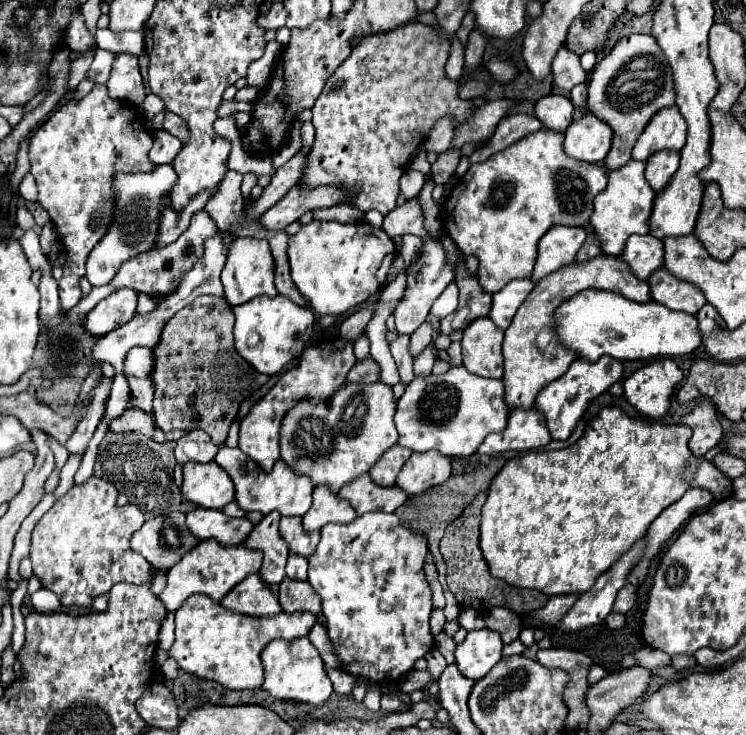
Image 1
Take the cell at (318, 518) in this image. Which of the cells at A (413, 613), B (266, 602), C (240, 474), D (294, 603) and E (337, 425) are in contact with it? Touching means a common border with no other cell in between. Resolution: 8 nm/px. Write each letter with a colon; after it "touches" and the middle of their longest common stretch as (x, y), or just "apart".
A: touches (339, 523)
B: apart
C: touches (311, 503)
D: apart
E: touches (327, 487)

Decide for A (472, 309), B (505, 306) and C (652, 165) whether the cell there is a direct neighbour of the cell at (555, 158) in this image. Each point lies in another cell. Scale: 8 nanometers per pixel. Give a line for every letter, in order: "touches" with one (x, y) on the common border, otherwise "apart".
A: touches (481, 286)
B: touches (510, 281)
C: apart

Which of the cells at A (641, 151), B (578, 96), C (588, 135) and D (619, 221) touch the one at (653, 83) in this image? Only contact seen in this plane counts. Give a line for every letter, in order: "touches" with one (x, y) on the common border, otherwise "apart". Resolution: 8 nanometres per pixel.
A: touches (646, 125)
B: touches (586, 95)
C: touches (609, 127)
D: touches (620, 167)

